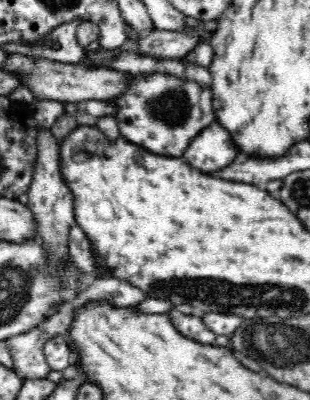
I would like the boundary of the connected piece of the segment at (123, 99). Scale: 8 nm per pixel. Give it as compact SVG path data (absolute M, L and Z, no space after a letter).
M167 73L131 76L128 88L111 101L116 108L114 118L118 123L120 136L151 153L165 157L181 157L194 137L216 121L212 106L213 92L209 86Z

